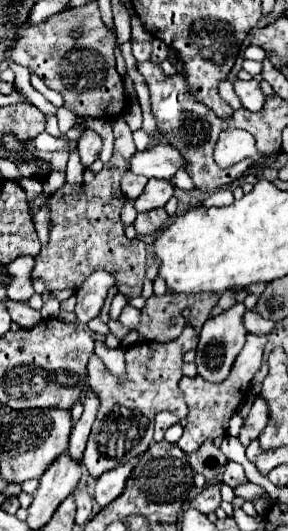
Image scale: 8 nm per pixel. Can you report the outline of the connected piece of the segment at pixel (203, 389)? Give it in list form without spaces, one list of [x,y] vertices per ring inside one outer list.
[[[247,335],[247,343],[241,349],[241,353],[237,355],[229,379],[221,381],[221,383],[209,383],[201,377],[185,377],[181,379],[179,387],[183,391],[183,397],[187,401],[189,413],[187,413],[187,425],[183,427],[183,435],[177,441],[177,445],[185,451],[185,453],[193,453],[197,451],[197,447],[201,447],[201,443],[205,441],[215,441],[221,435],[227,435],[229,429],[229,419],[231,415],[241,407],[243,397],[249,391],[251,379],[253,375],[259,371],[261,367],[261,357],[263,357],[263,347],[265,347],[267,337],[257,337],[257,335]]]

